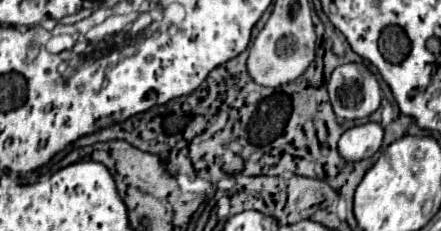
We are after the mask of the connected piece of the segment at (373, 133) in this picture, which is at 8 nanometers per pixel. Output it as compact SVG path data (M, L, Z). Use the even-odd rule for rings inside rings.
M368 121L362 125L350 127L342 133L338 141L338 151L346 161L358 161L374 155L382 147L384 127L380 123Z

